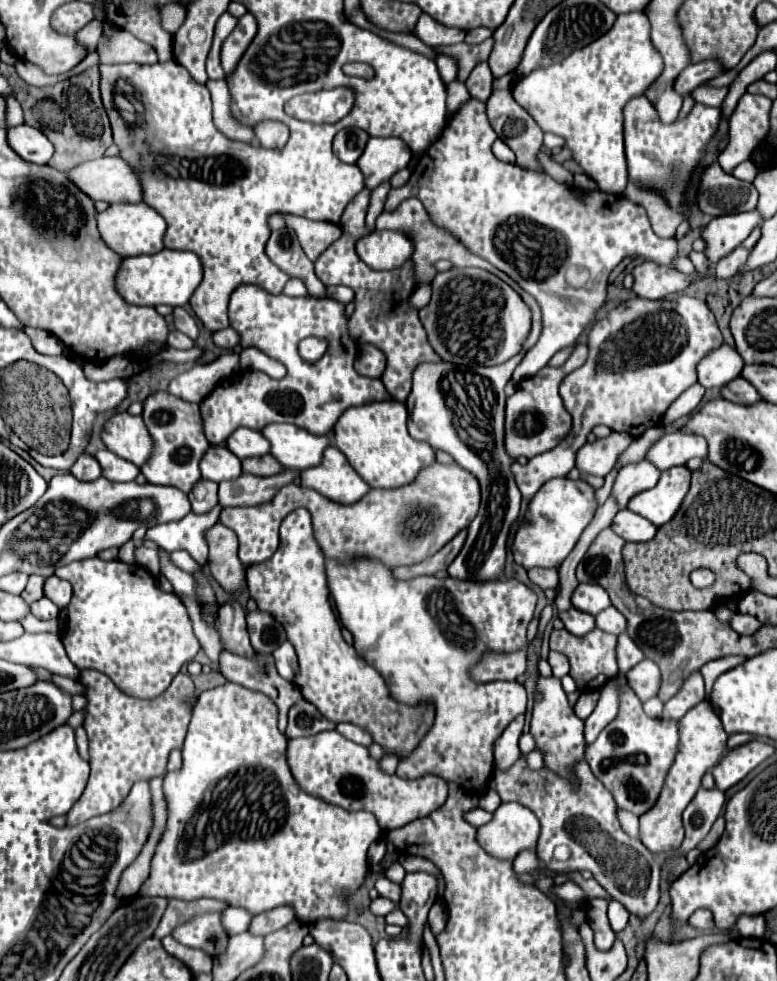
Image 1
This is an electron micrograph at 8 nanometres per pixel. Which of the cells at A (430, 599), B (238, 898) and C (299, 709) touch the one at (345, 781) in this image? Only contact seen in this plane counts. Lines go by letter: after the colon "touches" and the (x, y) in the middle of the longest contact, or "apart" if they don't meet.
A: touches (421, 775)
B: touches (325, 799)
C: touches (311, 735)

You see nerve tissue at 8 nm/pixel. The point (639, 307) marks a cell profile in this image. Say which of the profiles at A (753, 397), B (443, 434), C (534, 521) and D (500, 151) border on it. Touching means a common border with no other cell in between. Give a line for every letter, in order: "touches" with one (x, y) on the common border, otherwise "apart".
A: apart
B: touches (515, 479)
C: touches (544, 483)
D: apart

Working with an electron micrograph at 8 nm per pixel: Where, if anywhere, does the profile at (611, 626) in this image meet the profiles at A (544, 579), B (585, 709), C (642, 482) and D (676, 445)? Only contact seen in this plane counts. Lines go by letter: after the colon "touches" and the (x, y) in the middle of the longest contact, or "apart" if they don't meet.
A: apart
B: apart
C: apart
D: apart

